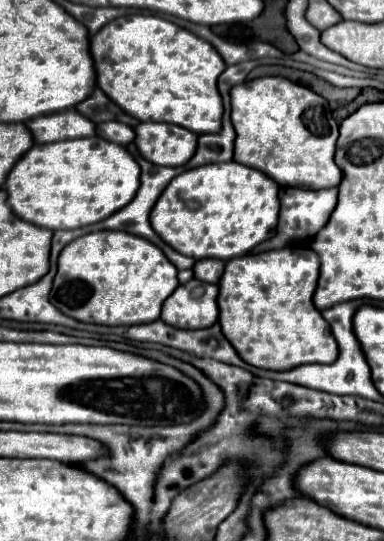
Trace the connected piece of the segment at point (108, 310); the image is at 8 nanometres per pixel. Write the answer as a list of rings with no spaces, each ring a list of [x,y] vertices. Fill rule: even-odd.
[[[96,231],[82,235],[68,243],[58,257],[58,273],[54,277],[54,287],[50,293],[52,305],[56,305],[64,315],[74,317],[84,323],[100,325],[138,325],[150,323],[160,317],[162,303],[174,293],[178,283],[178,269],[144,237],[120,231]]]

